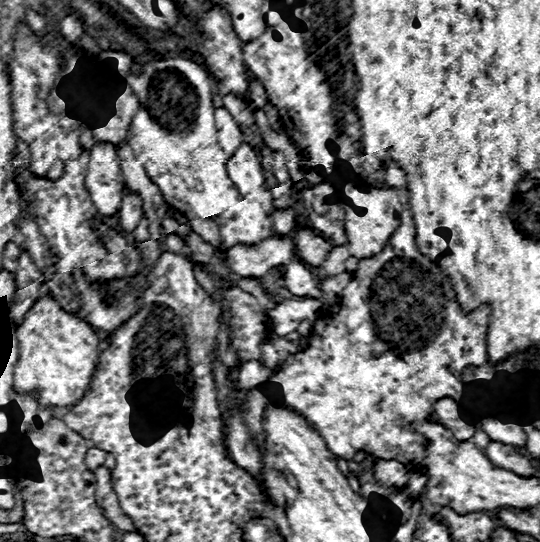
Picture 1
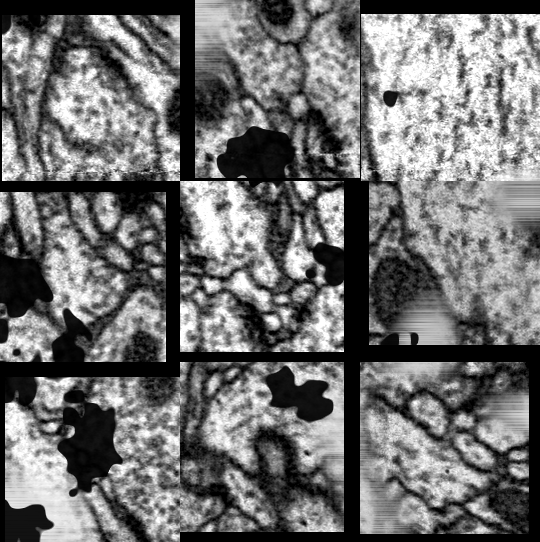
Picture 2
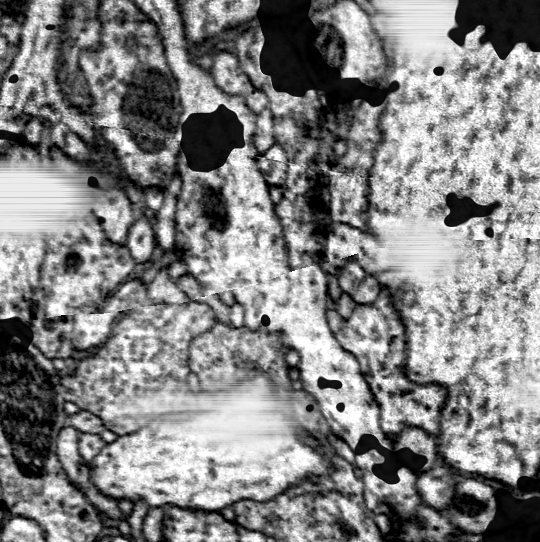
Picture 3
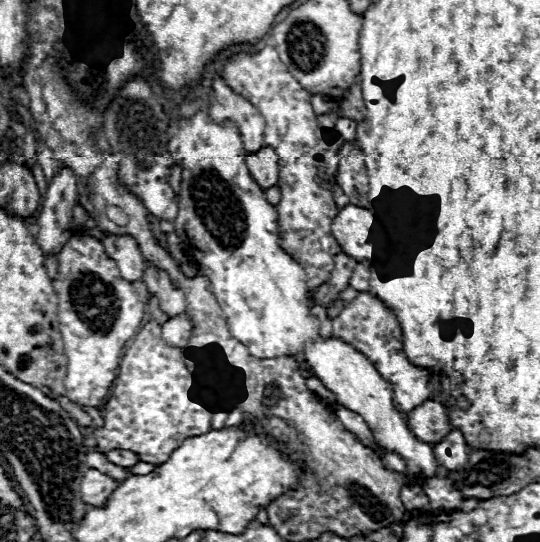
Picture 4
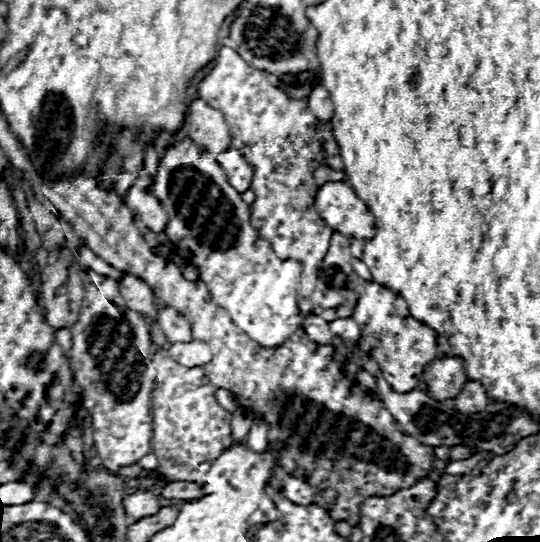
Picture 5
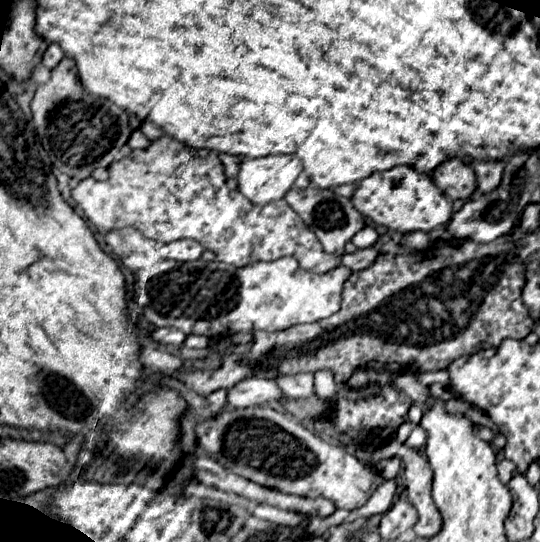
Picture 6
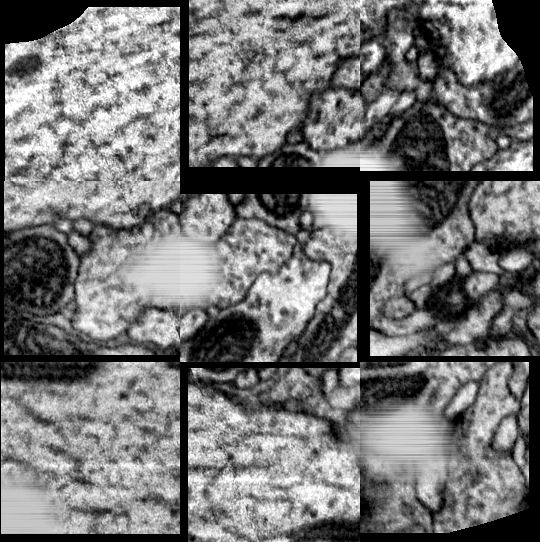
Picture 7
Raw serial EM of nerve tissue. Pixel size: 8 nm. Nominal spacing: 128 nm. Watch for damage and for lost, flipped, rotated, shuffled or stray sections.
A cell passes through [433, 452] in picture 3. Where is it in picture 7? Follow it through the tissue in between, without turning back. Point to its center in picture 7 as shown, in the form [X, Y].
[358, 72]

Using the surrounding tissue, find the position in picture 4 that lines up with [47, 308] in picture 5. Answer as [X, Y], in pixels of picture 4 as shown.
[41, 253]

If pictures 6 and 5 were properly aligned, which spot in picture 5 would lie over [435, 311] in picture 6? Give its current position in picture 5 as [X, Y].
[316, 424]

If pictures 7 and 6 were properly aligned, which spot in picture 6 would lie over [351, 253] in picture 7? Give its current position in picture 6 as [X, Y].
[354, 303]

